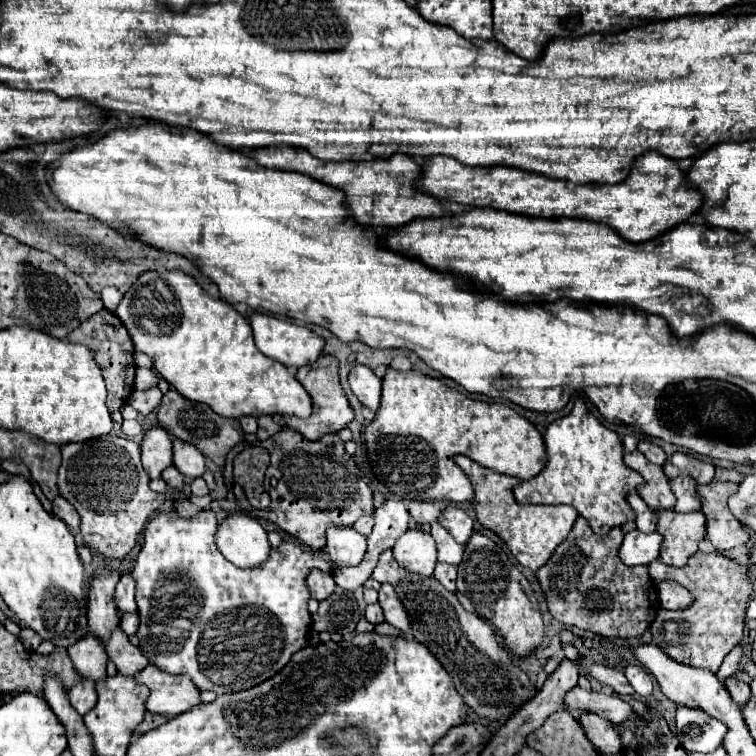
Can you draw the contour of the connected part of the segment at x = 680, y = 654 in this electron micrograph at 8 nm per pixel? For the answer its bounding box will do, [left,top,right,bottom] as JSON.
[648,553,754,673]

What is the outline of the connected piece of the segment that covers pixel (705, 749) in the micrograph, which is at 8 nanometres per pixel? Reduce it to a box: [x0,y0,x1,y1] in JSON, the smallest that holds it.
[676,705,728,753]

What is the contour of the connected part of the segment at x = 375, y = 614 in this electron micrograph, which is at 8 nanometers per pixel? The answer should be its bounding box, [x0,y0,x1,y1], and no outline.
[364,603,384,623]

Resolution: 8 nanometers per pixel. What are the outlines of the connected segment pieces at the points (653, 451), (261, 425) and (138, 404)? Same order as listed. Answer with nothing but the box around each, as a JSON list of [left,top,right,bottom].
[[638,441,666,465],[258,415,282,441],[128,387,162,415]]

